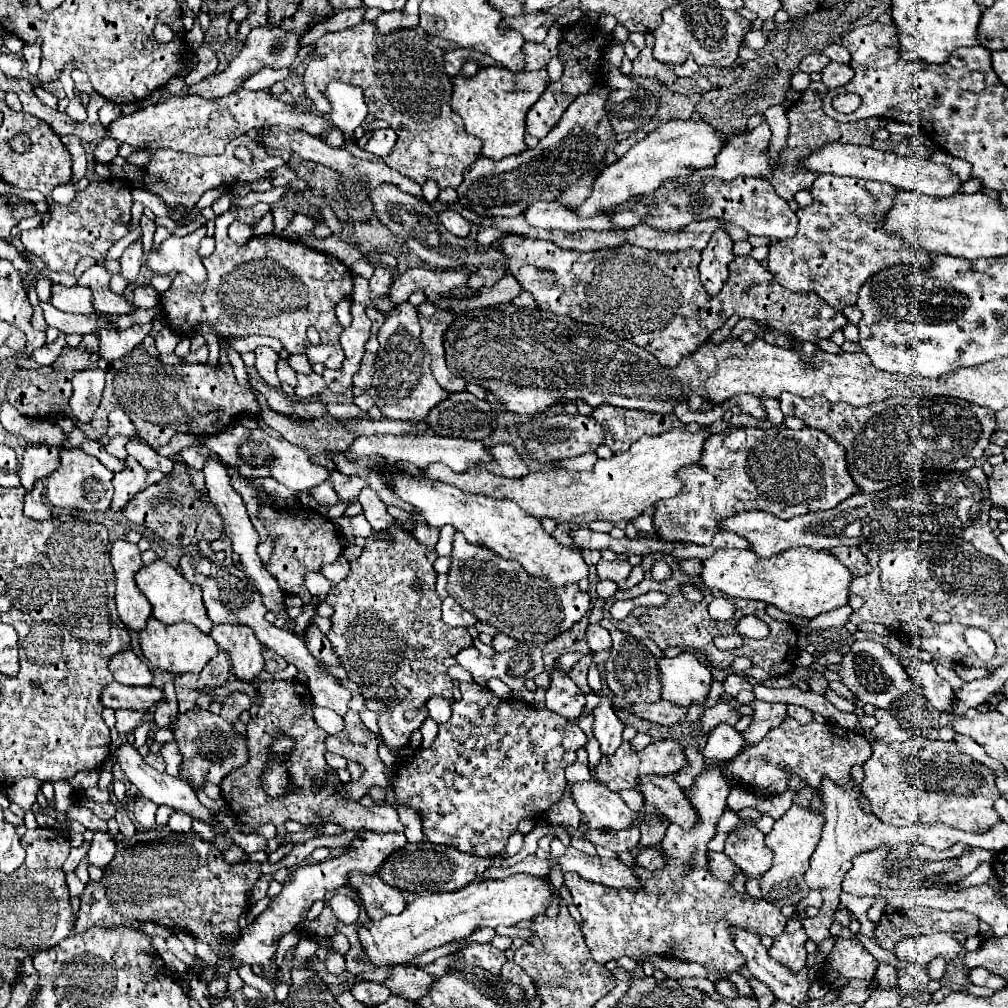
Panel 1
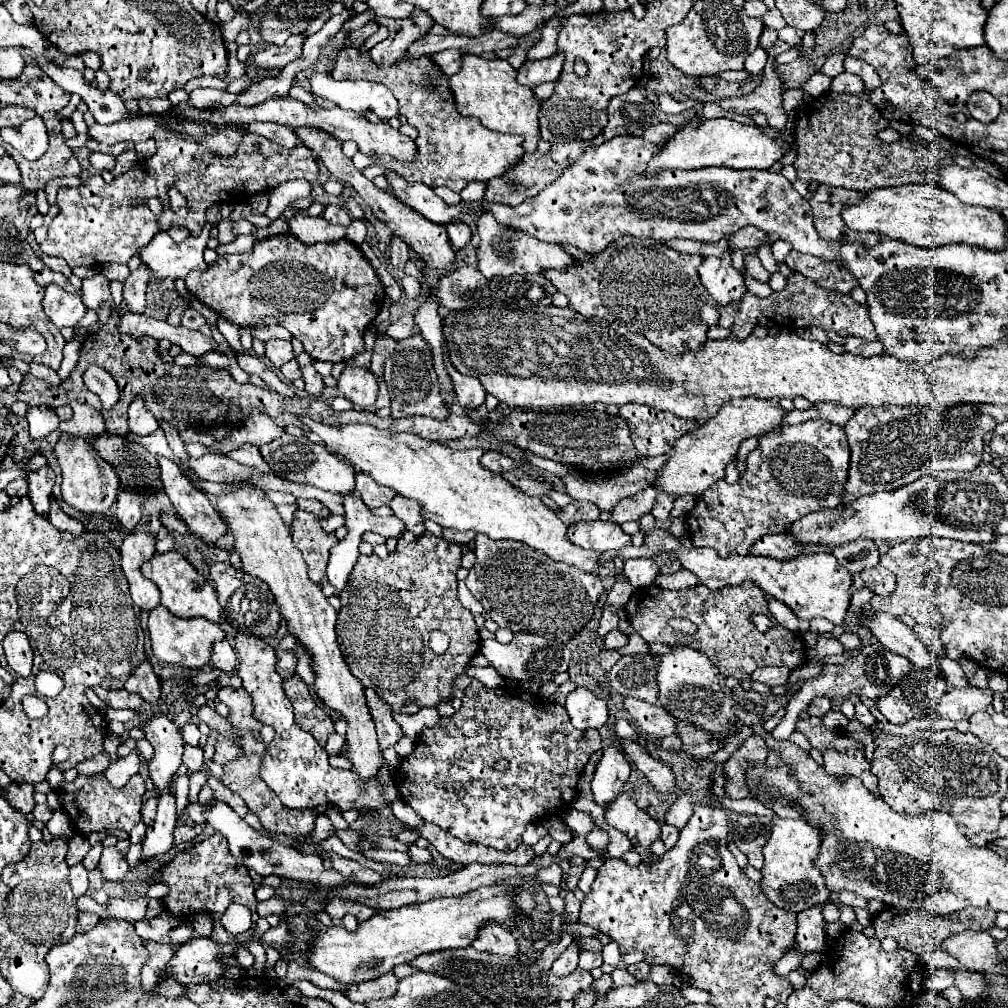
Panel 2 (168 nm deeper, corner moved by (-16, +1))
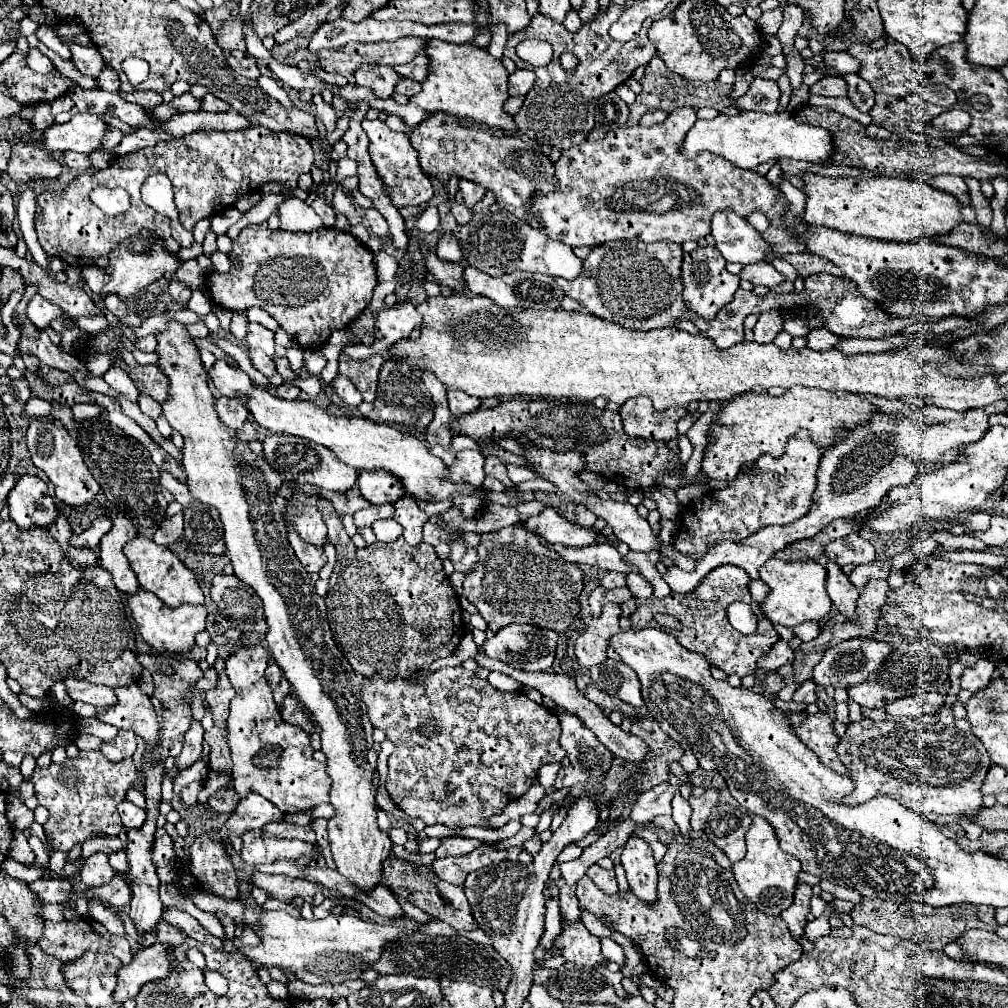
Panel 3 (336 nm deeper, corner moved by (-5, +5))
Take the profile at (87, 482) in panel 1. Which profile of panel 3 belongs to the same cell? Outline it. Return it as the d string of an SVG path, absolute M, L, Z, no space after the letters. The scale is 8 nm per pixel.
M35 419L27 427L27 449L31 453L31 461L37 469L41 469L47 479L55 485L55 495L59 501L71 507L79 507L85 503L95 501L99 493L99 485L93 479L89 467L83 461L83 455L79 447L75 445L75 439L67 433L63 423L55 419Z

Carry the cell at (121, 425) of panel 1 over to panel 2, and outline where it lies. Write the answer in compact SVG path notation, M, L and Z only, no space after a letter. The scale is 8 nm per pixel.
M134 399L132 405L128 407L128 431L136 433L136 435L150 435L158 429L158 421L154 419L152 413L148 413L148 409L144 407L142 399Z

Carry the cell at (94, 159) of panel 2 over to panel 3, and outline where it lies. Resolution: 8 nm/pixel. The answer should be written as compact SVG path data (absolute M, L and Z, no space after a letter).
M69 151L65 153L65 165L73 171L91 171L91 161L87 155L83 153L75 153L75 151Z

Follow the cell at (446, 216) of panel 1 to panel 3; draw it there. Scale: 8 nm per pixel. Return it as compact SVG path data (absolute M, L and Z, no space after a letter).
M445 233L439 243L437 243L437 257L443 257L443 261L453 261L453 263L461 263L463 261L463 253L459 247L459 241L453 233Z

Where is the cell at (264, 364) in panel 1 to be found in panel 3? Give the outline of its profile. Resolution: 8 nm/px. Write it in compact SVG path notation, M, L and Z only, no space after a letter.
M249 323L247 329L249 329L247 331L247 345L249 347L261 347L269 357L273 357L273 347L275 347L273 331L269 331L257 323Z

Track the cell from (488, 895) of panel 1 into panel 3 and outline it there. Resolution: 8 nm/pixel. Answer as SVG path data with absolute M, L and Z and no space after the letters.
M265 911L257 921L257 935L261 943L239 947L237 953L259 967L287 969L305 983L343 983L359 979L359 973L377 961L383 947L403 933L411 931L395 925L363 921L355 913L331 913L325 919L307 921L303 917L293 917L287 911Z

